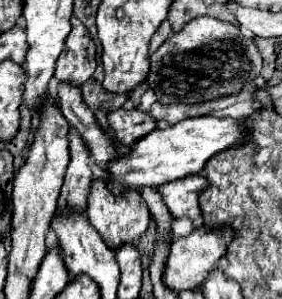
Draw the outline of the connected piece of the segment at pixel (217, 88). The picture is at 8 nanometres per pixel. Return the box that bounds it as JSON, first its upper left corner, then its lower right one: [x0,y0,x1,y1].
[147,17,263,105]

